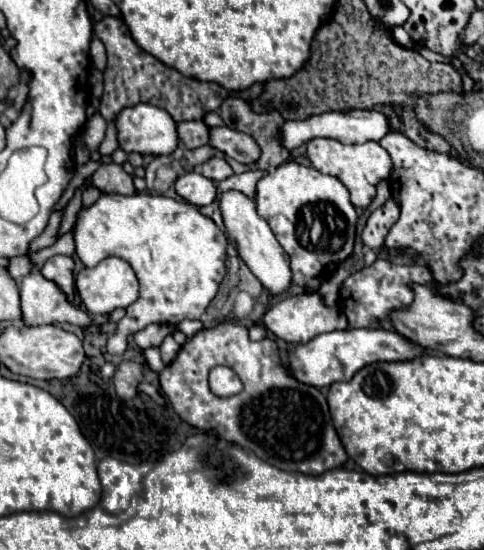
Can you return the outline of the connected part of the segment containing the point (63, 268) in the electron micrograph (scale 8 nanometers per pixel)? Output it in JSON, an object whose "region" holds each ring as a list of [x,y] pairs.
{"region":[[[51,256],[43,266],[41,274],[47,280],[55,280],[67,296],[73,300],[73,258],[71,256]]]}

